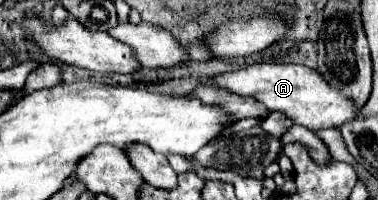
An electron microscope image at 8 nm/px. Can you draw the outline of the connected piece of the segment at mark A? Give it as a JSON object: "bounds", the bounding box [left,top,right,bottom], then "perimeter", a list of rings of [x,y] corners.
{"bounds":[209,62,359,130],"perimeter":[[[257,62],[249,64],[241,70],[233,72],[223,72],[209,82],[219,88],[227,90],[237,96],[249,96],[255,98],[259,104],[263,104],[269,112],[283,112],[287,118],[291,118],[295,124],[307,126],[309,130],[319,130],[319,128],[331,128],[331,126],[341,126],[353,118],[357,118],[359,112],[355,112],[353,102],[339,92],[333,92],[329,84],[321,78],[319,72],[307,66],[299,64],[269,64],[269,62]]]}

